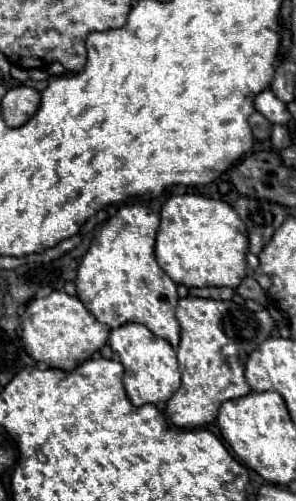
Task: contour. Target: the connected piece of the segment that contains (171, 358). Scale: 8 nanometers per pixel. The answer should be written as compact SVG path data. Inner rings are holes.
M140 323L122 325L118 329L112 329L108 343L112 351L118 355L120 363L124 365L124 389L132 405L142 407L146 403L168 401L180 387L182 375L178 369L176 349L168 341L156 337L148 327Z

